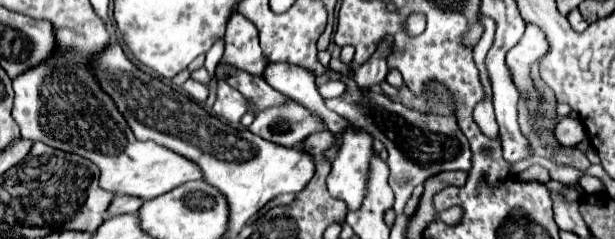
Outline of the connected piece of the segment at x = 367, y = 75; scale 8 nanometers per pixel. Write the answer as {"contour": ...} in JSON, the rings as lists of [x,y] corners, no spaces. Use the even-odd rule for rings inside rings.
{"contour":[[[384,38],[380,42],[378,52],[370,58],[370,62],[366,62],[360,68],[356,68],[354,82],[358,84],[360,90],[370,90],[370,86],[380,84],[386,78],[388,66],[386,66],[386,60],[384,58],[390,54],[390,44],[392,44],[392,38]]]}

